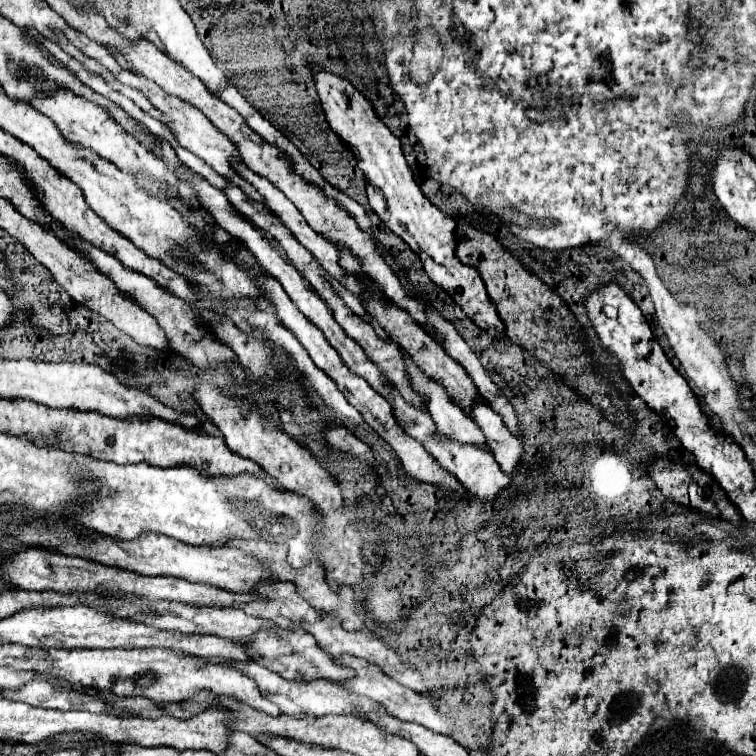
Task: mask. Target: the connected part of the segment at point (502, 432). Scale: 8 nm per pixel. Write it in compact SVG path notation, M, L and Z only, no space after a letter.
M474 405L472 419L478 423L482 433L488 437L494 459L500 463L500 469L508 475L514 475L522 463L524 447L520 439L516 439L504 425L498 413L494 413L488 405Z

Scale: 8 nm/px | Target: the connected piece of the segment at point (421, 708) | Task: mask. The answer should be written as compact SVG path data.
M342 655L342 657L336 659L336 663L344 665L344 667L352 667L352 669L356 671L356 677L346 679L346 681L342 683L344 689L348 689L348 691L352 691L352 693L356 693L356 695L362 695L362 697L368 697L368 699L380 703L380 705L388 711L388 715L392 715L392 717L396 717L396 719L400 719L400 721L412 721L412 723L424 725L424 727L428 727L428 729L432 729L432 731L436 731L436 733L452 735L452 729L450 729L446 717L442 717L442 715L436 711L434 703L432 703L428 697L422 697L420 693L416 693L416 691L412 691L412 689L408 689L408 687L396 683L394 679L390 679L388 675L384 675L376 665L364 663L362 659L356 659L356 657L350 657L350 655Z

